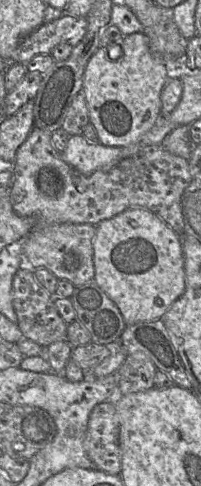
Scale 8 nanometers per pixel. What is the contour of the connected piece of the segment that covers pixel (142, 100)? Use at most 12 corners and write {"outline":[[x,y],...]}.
{"outline":[[143,31],[100,46],[82,87],[99,142],[161,116],[166,62]]}

